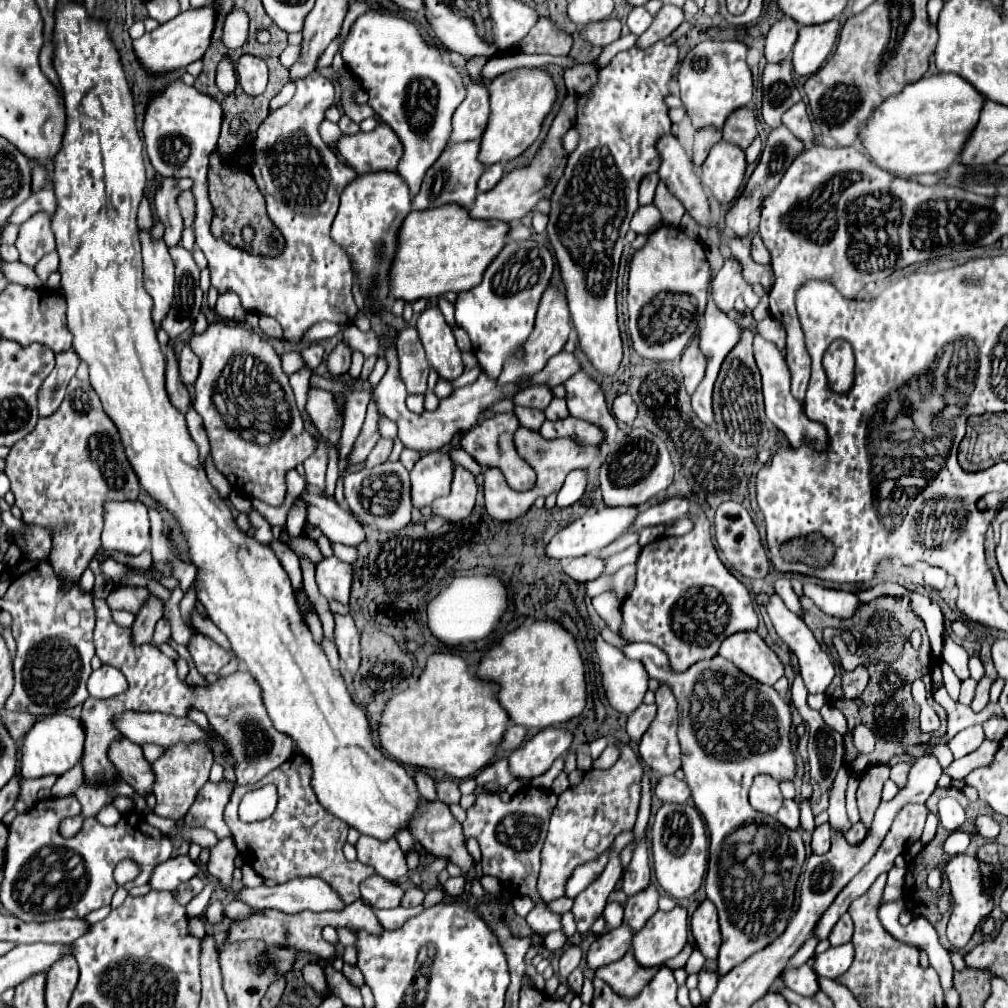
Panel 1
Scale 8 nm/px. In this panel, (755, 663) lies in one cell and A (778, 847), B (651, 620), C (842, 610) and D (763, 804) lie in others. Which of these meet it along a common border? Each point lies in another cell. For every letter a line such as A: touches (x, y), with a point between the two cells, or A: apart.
A: touches (743, 671)
B: touches (733, 634)
C: apart
D: apart

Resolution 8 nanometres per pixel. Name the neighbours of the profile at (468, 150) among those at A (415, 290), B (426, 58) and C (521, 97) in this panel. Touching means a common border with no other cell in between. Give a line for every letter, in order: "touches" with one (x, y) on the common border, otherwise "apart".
A: touches (442, 205)
B: touches (429, 167)
C: touches (479, 154)

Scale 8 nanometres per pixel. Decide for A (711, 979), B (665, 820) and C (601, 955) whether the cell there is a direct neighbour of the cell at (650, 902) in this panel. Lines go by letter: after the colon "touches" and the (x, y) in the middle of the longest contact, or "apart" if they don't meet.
A: apart
B: touches (657, 886)
C: touches (628, 927)

